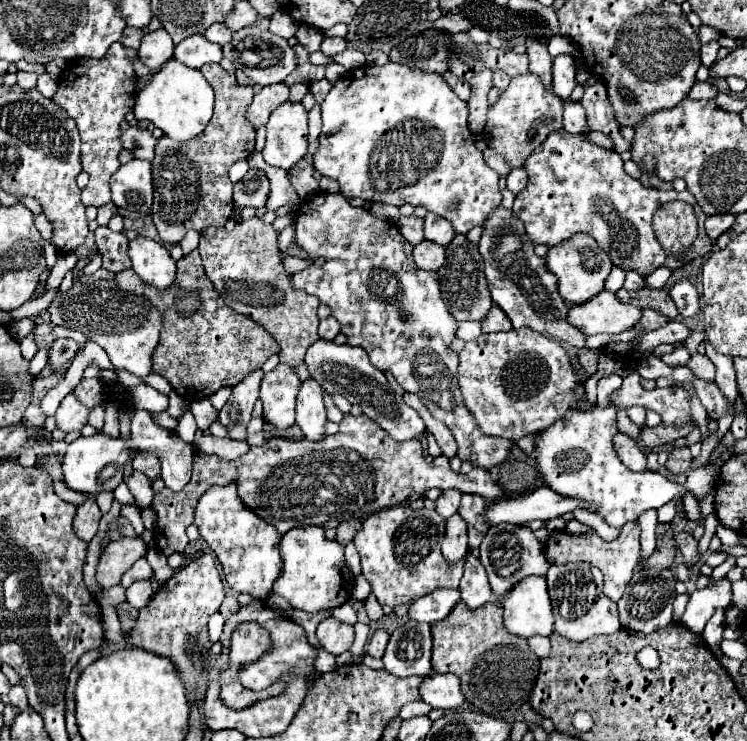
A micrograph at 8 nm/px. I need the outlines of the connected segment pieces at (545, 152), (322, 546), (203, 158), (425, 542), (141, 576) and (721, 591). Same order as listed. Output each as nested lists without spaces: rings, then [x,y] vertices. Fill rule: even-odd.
[[[565,130],[553,132],[541,144],[541,150],[535,150],[527,158],[523,168],[529,174],[529,184],[517,194],[513,208],[535,244],[555,246],[563,240],[569,240],[577,232],[585,232],[597,240],[597,244],[611,256],[615,266],[633,270],[641,276],[647,276],[661,266],[677,270],[695,258],[705,256],[713,246],[703,228],[705,214],[691,192],[645,188],[639,180],[631,178],[623,170],[621,154],[595,146],[581,134],[569,134]],[[669,200],[685,200],[693,206],[699,220],[699,234],[695,244],[691,244],[687,250],[687,258],[667,256],[651,228],[653,212]]]
[[[305,526],[285,532],[279,542],[279,552],[285,566],[273,586],[273,592],[287,598],[293,608],[303,612],[331,610],[351,598],[355,576],[347,568],[345,546],[337,540],[327,540],[321,526]]]
[[[205,64],[201,74],[215,92],[215,114],[207,128],[189,142],[169,140],[161,136],[153,160],[155,200],[151,216],[163,242],[177,244],[187,230],[205,230],[209,226],[225,226],[233,214],[229,166],[237,160],[247,160],[255,150],[255,128],[247,124],[247,108],[253,100],[253,90],[241,88],[221,64]]]
[[[407,504],[383,508],[363,522],[363,526],[357,532],[353,542],[361,556],[363,576],[373,586],[373,594],[381,606],[399,606],[405,602],[413,602],[421,596],[427,596],[437,588],[457,588],[459,586],[465,560],[461,560],[459,564],[447,564],[443,560],[443,554],[441,554],[443,532],[445,532],[445,520],[435,510],[427,510],[427,508],[413,510]]]
[[[141,558],[141,560],[137,560],[137,562],[123,574],[121,584],[123,584],[125,588],[129,588],[133,582],[145,580],[145,578],[151,578],[151,576],[153,576],[153,570],[151,570],[147,558]]]
[[[723,578],[721,582],[697,589],[689,596],[689,604],[685,608],[681,624],[687,626],[693,634],[701,635],[711,614],[717,608],[729,606],[729,604],[731,604],[731,584],[727,582],[727,578]]]

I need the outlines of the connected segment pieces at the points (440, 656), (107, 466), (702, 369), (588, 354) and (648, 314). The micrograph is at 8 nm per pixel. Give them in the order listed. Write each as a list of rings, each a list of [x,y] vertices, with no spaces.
[[[459,602],[455,610],[447,616],[447,620],[435,622],[431,626],[431,634],[433,634],[433,672],[439,674],[451,672],[459,676],[465,700],[477,706],[483,714],[499,716],[505,718],[507,722],[525,720],[525,712],[531,710],[529,696],[539,674],[539,658],[531,652],[525,638],[513,636],[511,632],[507,632],[507,628],[503,628],[503,606],[499,602],[485,604],[477,610],[471,610],[463,602]]]
[[[95,434],[95,436],[81,436],[75,442],[69,444],[67,454],[63,458],[63,482],[69,490],[83,492],[83,494],[97,494],[97,492],[113,492],[123,482],[123,468],[129,460],[129,450],[125,448],[123,438],[111,438],[107,434]]]
[[[699,352],[691,354],[691,358],[689,358],[689,362],[687,362],[685,366],[687,366],[697,378],[701,378],[701,380],[707,380],[707,382],[713,382],[713,380],[715,380],[715,366],[713,366],[713,362],[711,362],[707,356],[699,354]]]
[[[579,350],[579,362],[581,362],[581,366],[583,366],[587,376],[597,372],[597,354],[595,352],[591,352],[591,350]]]
[[[647,308],[647,310],[643,310],[643,316],[641,316],[641,320],[639,320],[639,324],[637,324],[635,328],[641,328],[643,332],[641,332],[639,336],[643,336],[645,332],[651,332],[651,330],[655,330],[655,328],[659,328],[659,326],[667,324],[667,322],[669,322],[669,318],[667,318],[667,316],[659,314],[659,312],[651,310],[651,308]]]

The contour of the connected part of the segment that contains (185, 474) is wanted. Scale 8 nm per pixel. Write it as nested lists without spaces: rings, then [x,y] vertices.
[[[135,410],[131,420],[131,442],[139,446],[139,452],[155,452],[161,460],[163,482],[169,490],[181,490],[191,478],[193,446],[185,444],[171,430],[153,422],[147,410]]]

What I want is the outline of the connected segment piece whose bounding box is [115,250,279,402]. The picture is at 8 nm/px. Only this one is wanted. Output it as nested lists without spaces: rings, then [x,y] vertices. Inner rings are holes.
[[[197,250],[177,260],[177,276],[171,288],[159,292],[129,268],[115,278],[125,292],[143,294],[163,314],[163,330],[153,352],[153,372],[161,374],[173,390],[187,402],[209,398],[223,386],[235,386],[249,372],[261,368],[265,360],[279,352],[277,340],[255,320],[229,308],[205,276]]]

